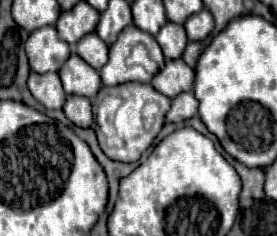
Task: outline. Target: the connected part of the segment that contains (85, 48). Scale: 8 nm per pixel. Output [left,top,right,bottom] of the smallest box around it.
[75,32,109,70]

